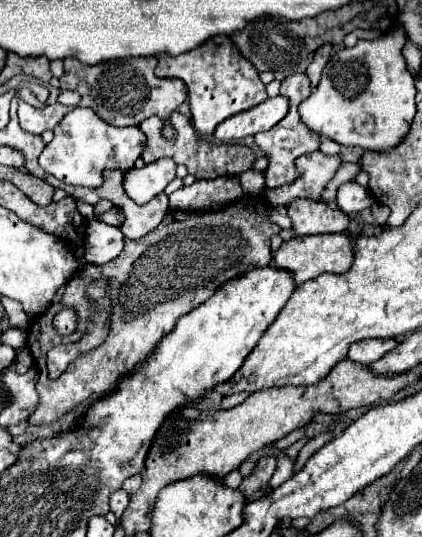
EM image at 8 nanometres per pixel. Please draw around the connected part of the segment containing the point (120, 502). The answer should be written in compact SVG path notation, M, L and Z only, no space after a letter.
M118 490L110 496L110 510L116 514L116 518L122 518L128 502L130 502L130 496L124 490Z

